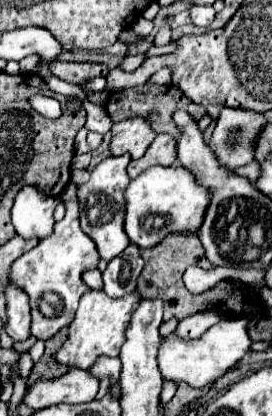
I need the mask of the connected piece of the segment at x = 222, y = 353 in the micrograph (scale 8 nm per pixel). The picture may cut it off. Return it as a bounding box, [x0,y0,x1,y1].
[158,316,252,388]

